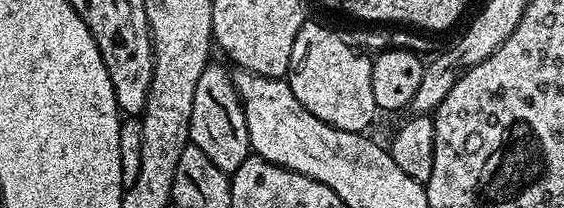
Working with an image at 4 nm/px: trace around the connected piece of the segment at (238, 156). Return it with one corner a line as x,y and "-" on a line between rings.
211,61
197,80
193,94
193,113
189,121
189,139
194,150
205,153
217,169
234,173
252,154
249,129
245,125
245,113
235,88
232,72

